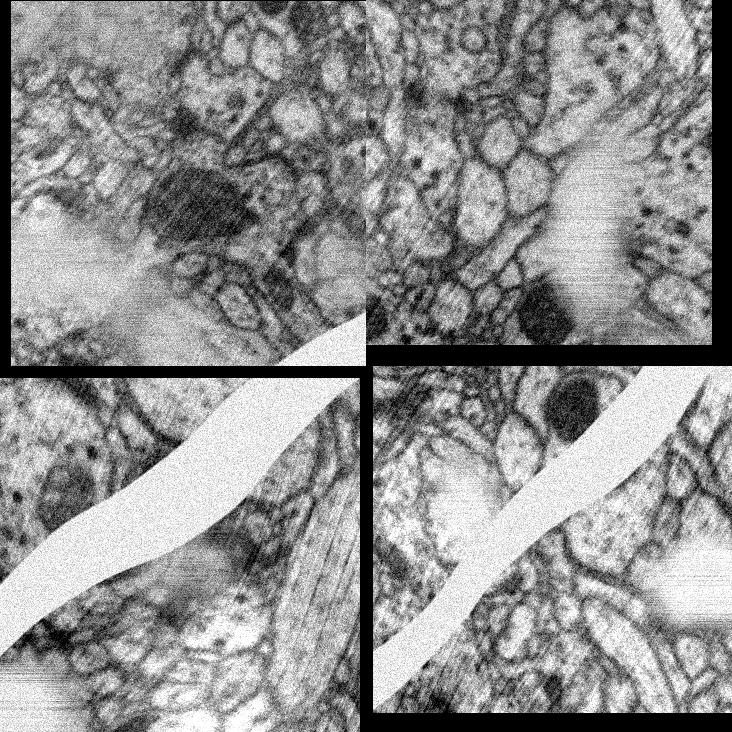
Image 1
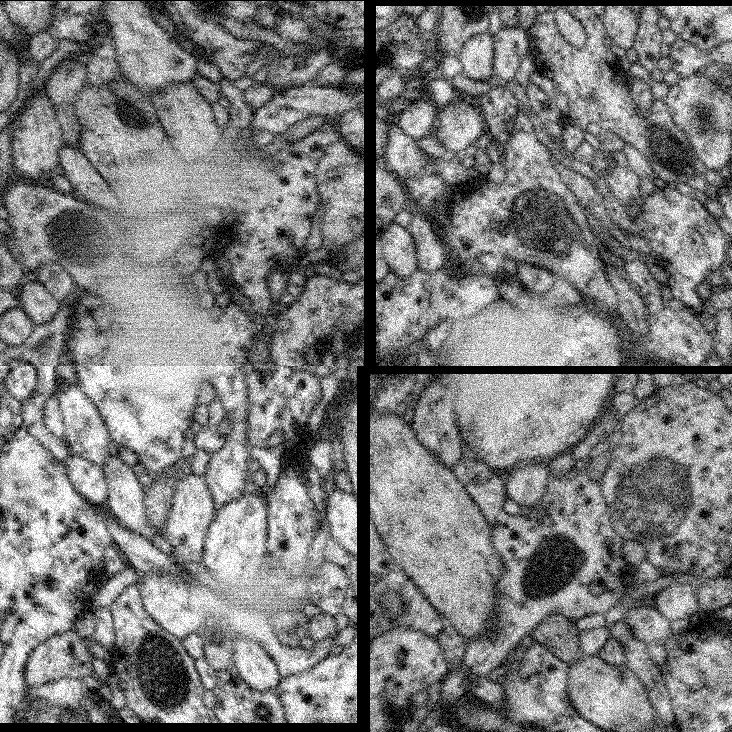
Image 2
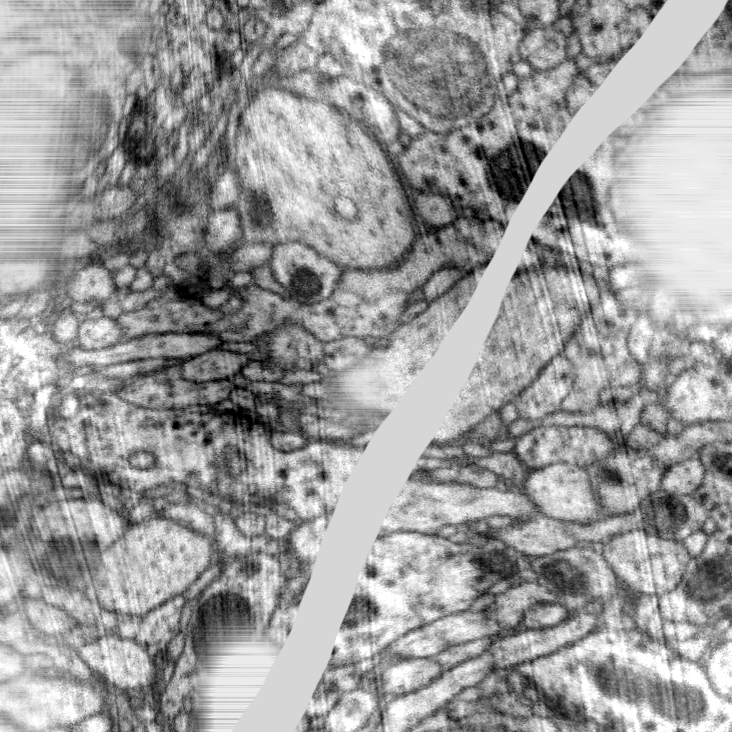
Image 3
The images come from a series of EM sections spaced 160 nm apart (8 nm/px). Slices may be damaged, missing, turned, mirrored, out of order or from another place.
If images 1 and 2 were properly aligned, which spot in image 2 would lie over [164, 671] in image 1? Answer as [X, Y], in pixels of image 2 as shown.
[620, 628]

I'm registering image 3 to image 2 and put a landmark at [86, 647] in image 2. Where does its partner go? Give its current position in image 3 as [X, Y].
[722, 652]

